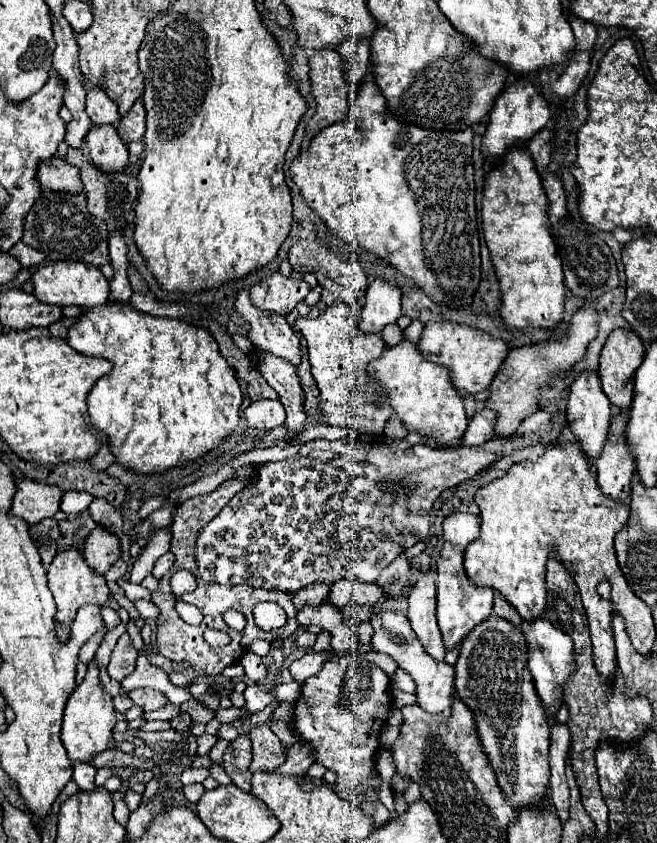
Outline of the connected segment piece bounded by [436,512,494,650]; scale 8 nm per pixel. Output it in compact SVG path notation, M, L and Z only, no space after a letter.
M454 512L446 516L444 520L444 546L438 558L438 626L442 630L442 640L446 650L454 650L462 644L462 640L472 632L476 624L482 624L492 614L492 602L494 592L490 588L480 588L470 582L470 578L464 572L464 550L466 546L476 540L478 536L478 518L472 514Z

